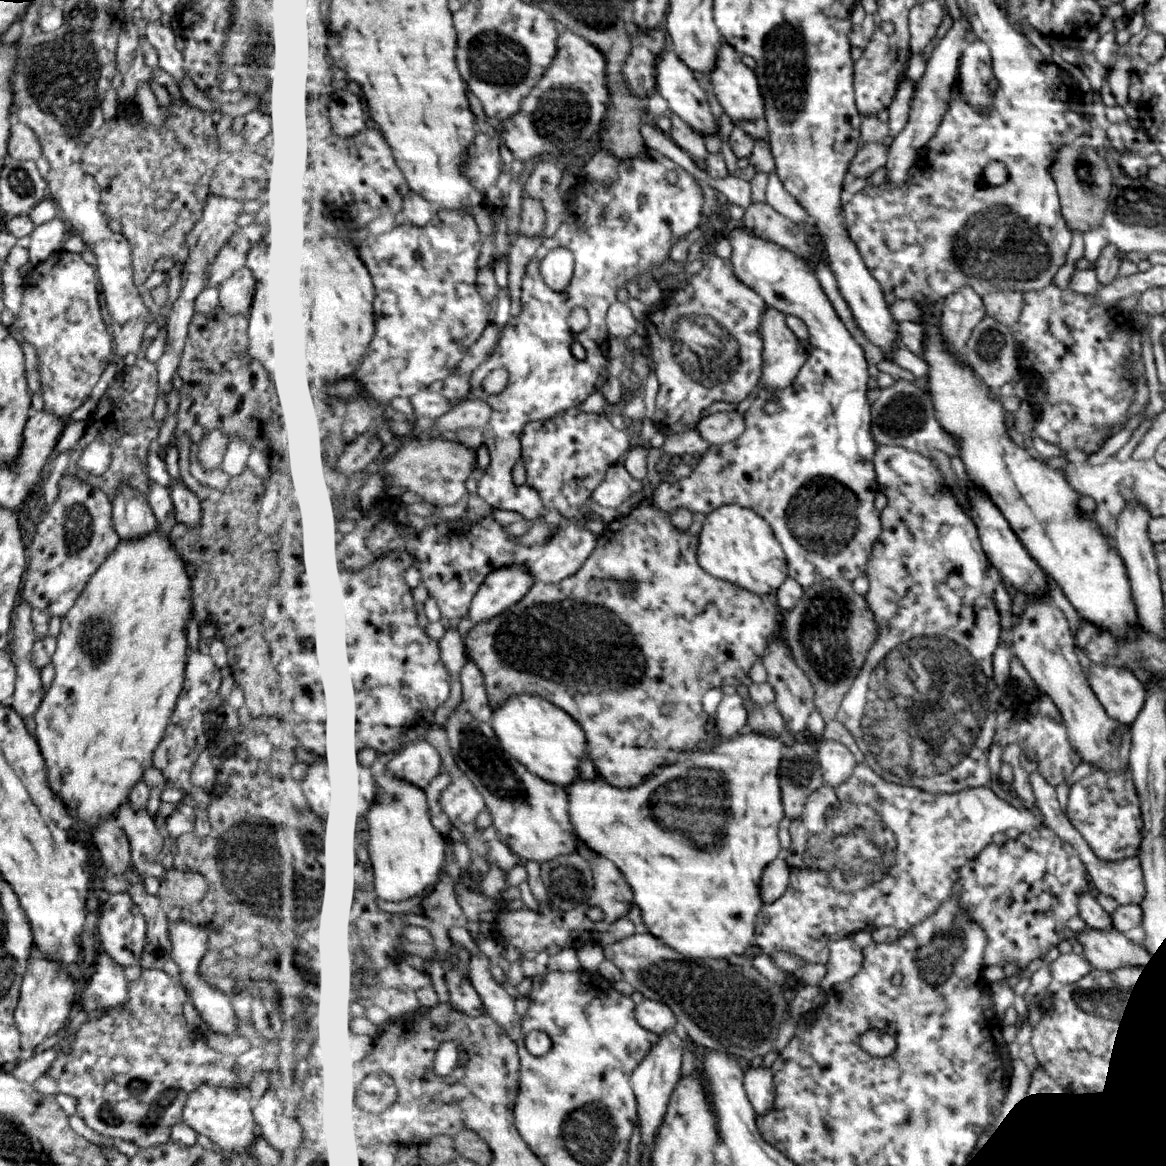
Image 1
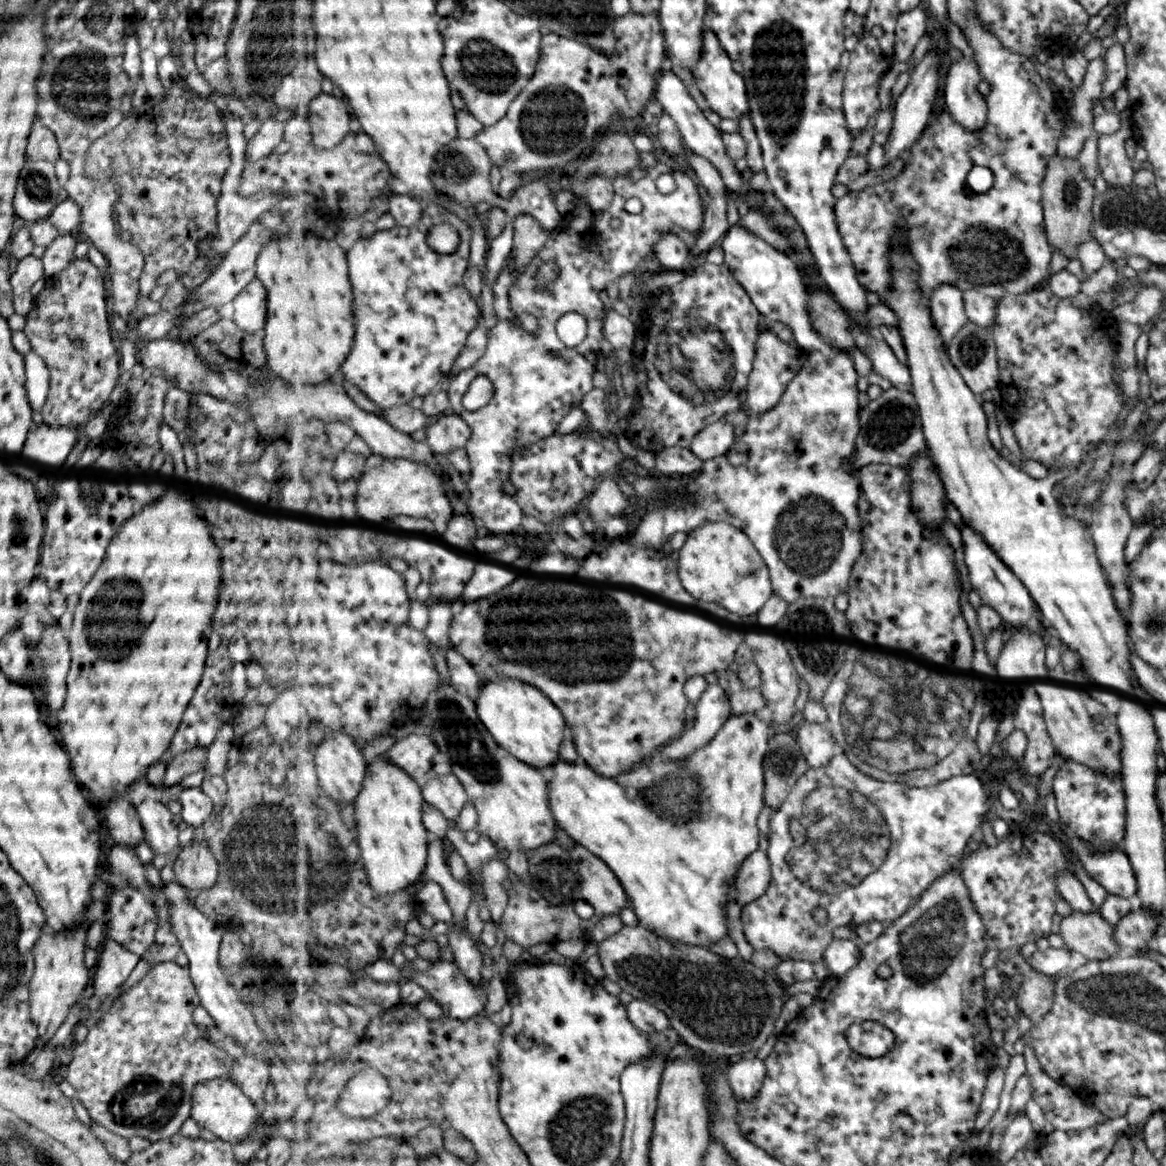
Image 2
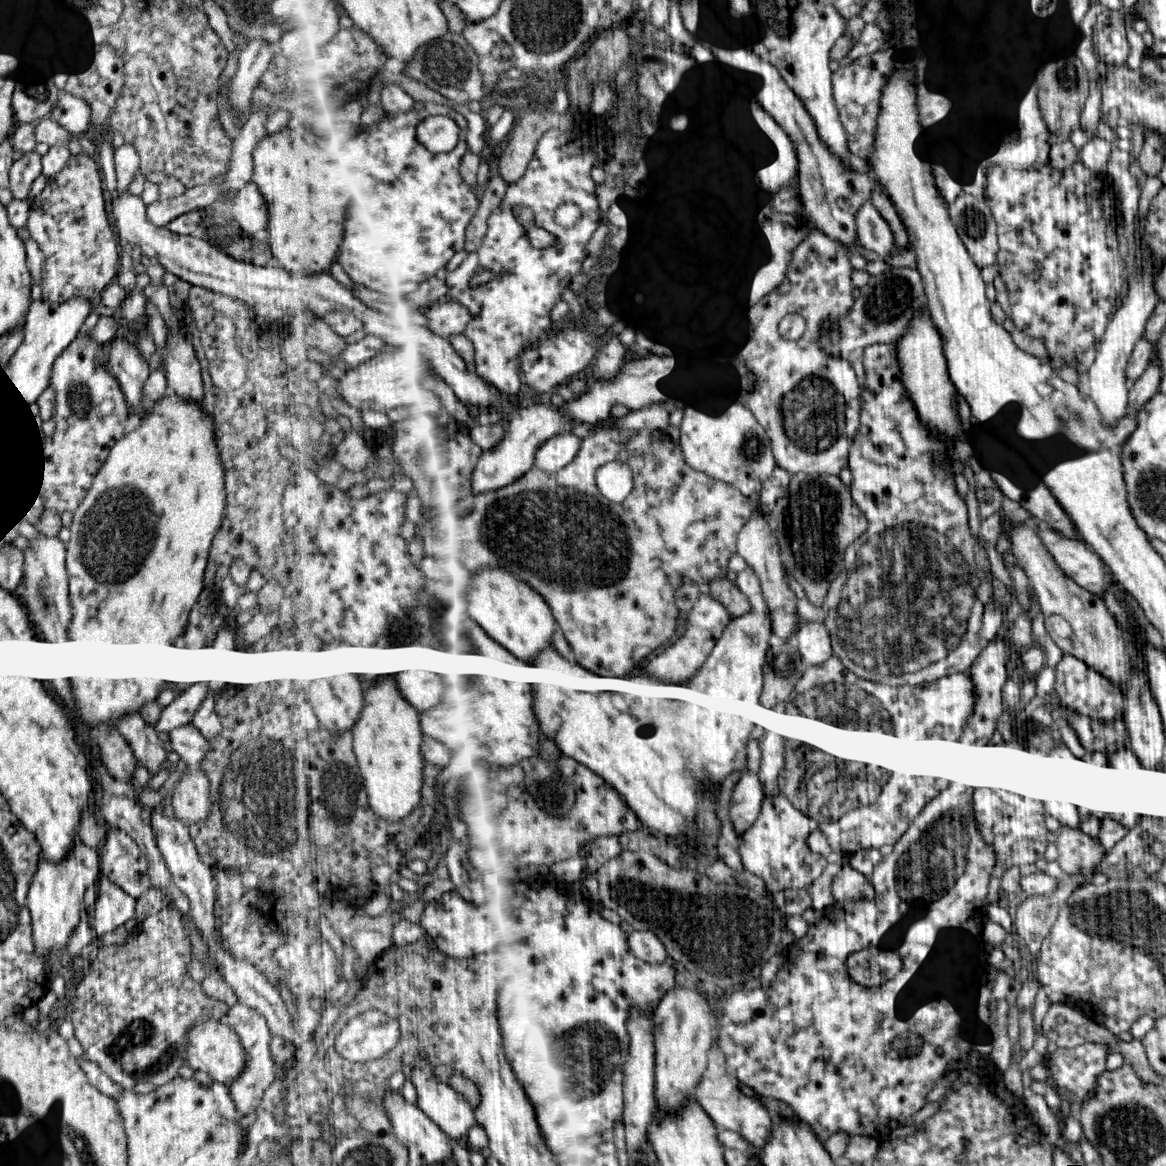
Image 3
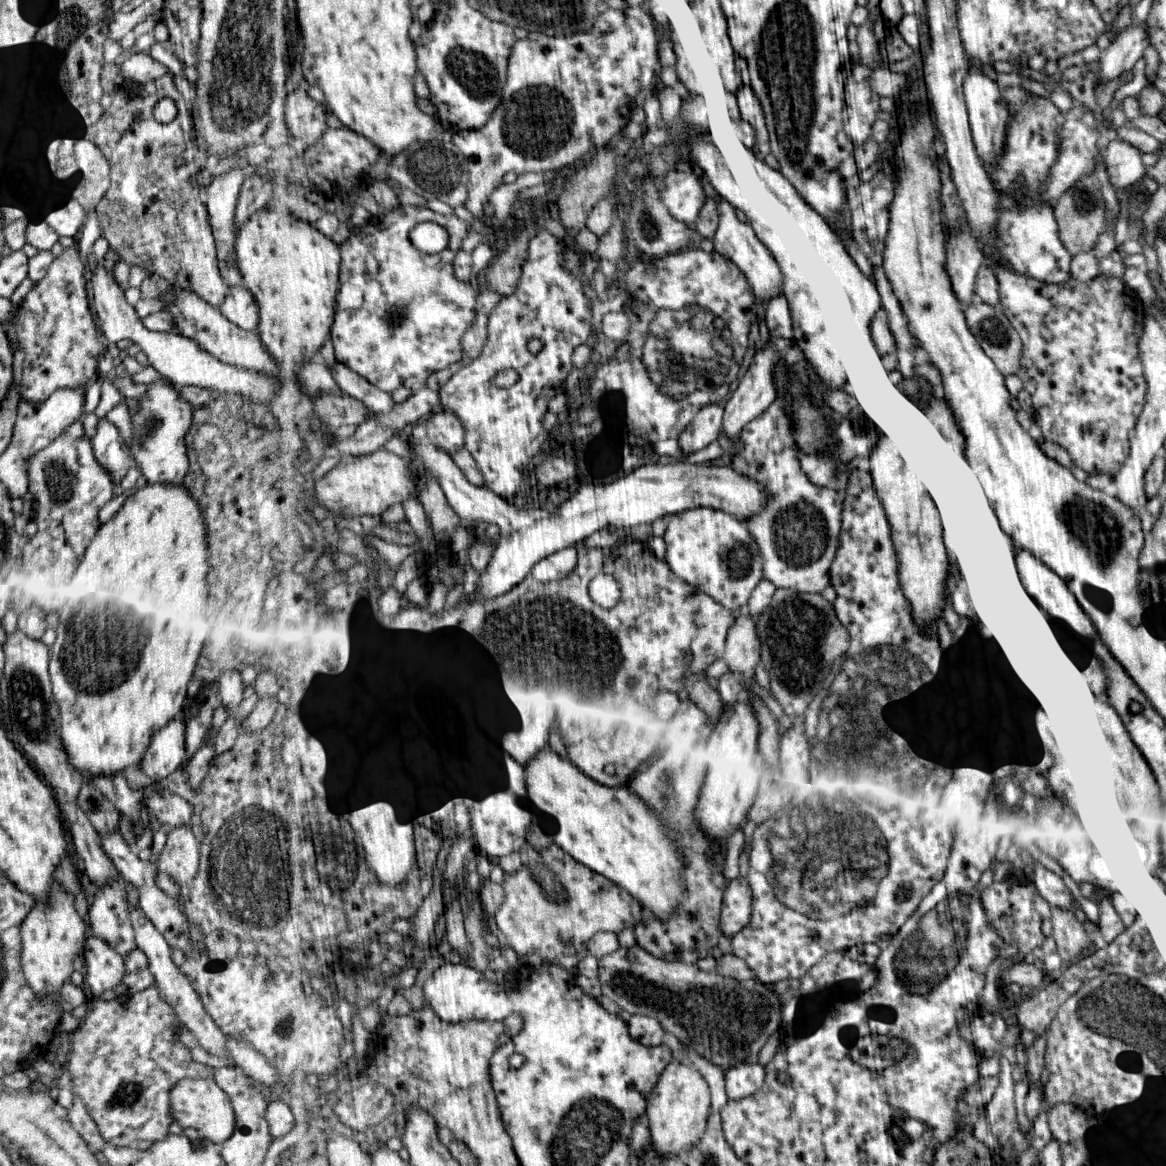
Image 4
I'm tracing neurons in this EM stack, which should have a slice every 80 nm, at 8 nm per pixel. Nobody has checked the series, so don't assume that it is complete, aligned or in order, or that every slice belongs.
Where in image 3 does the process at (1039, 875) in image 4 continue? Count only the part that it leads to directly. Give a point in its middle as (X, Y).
(1064, 810)

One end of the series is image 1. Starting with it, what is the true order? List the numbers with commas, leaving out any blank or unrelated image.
1, 2, 3, 4

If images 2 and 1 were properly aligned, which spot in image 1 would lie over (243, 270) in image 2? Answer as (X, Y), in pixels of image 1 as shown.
(230, 263)

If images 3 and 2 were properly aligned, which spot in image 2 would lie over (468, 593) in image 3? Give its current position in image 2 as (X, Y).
(476, 690)

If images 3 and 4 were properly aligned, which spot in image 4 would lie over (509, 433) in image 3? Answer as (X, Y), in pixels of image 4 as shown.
(501, 545)

